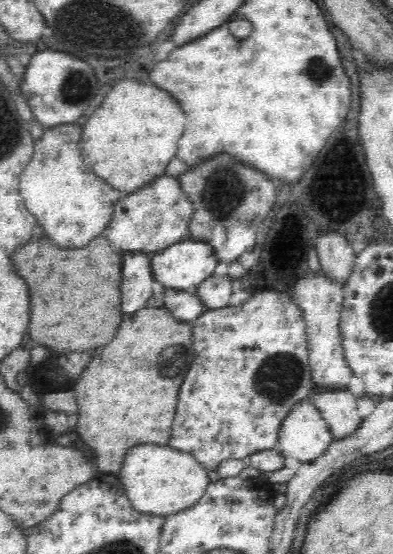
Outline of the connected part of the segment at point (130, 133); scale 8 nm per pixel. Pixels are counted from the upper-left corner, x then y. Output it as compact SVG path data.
M125 80L125 82L117 84L104 100L105 102L102 102L86 120L82 128L80 144L85 159L97 178L101 178L101 181L105 180L109 186L113 186L115 190L125 195L133 194L155 182L157 178L165 176L169 162L175 158L179 138L185 130L185 116L183 116L181 108L177 106L177 102L167 92L161 92L155 86L139 84L133 80Z

